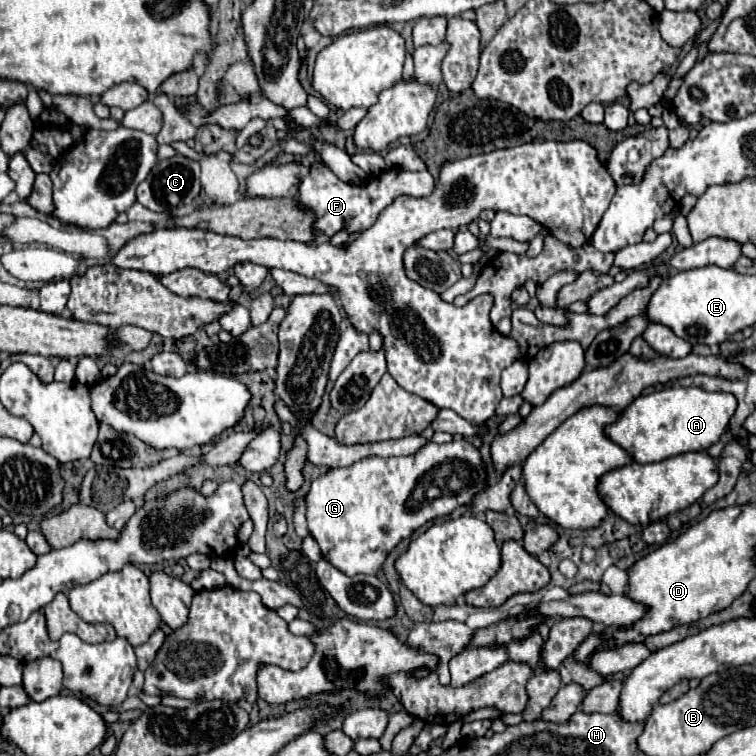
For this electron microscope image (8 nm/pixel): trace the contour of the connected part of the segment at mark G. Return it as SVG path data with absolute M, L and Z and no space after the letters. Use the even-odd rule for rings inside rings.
M453 440L449 444L429 442L411 456L367 456L347 468L331 468L313 480L305 498L307 526L317 540L323 558L347 576L375 574L385 562L387 554L407 536L411 536L425 522L447 516L459 506L469 506L473 498L487 488L487 468L481 452L467 440Z

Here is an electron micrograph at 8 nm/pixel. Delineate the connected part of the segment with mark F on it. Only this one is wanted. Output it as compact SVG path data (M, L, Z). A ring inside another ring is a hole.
M315 166L311 174L301 182L299 192L297 192L297 204L301 210L311 210L315 220L311 224L315 234L327 234L333 236L339 230L345 232L357 232L369 228L379 212L393 202L399 194L409 194L409 196L429 196L433 190L433 176L423 170L423 172L409 172L401 168L389 168L387 174L371 178L367 184L347 184L341 182L331 170L325 166Z

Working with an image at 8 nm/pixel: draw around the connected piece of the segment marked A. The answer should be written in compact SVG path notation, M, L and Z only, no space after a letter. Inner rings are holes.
M671 386L633 400L621 412L621 418L607 426L605 432L615 444L627 450L635 462L661 462L671 456L701 452L713 446L727 432L735 406L735 396L727 392L707 392L699 386Z

